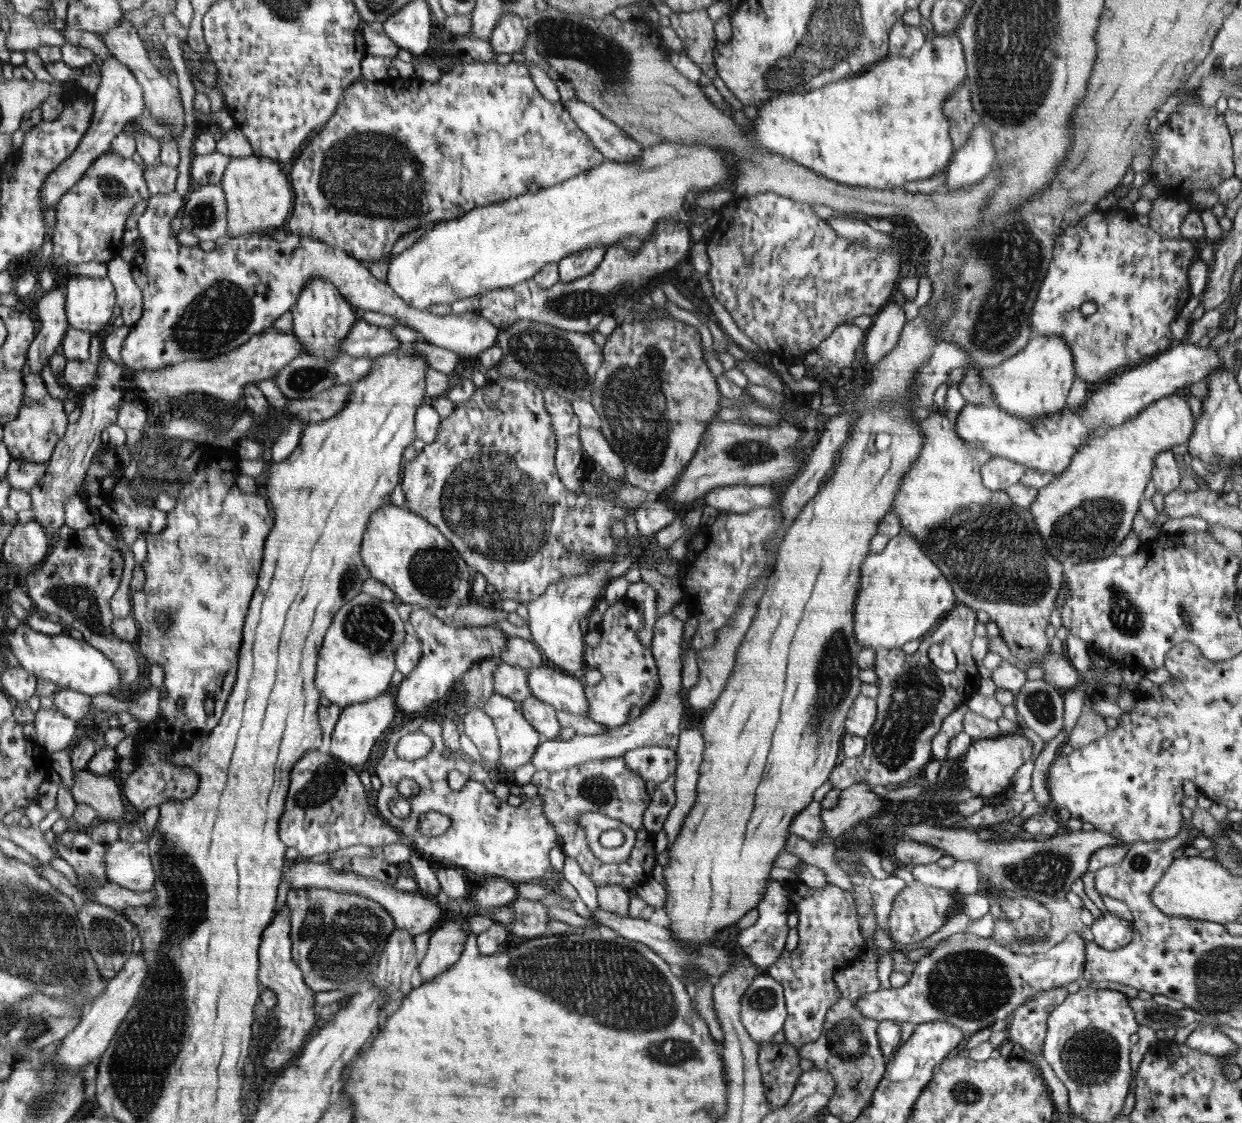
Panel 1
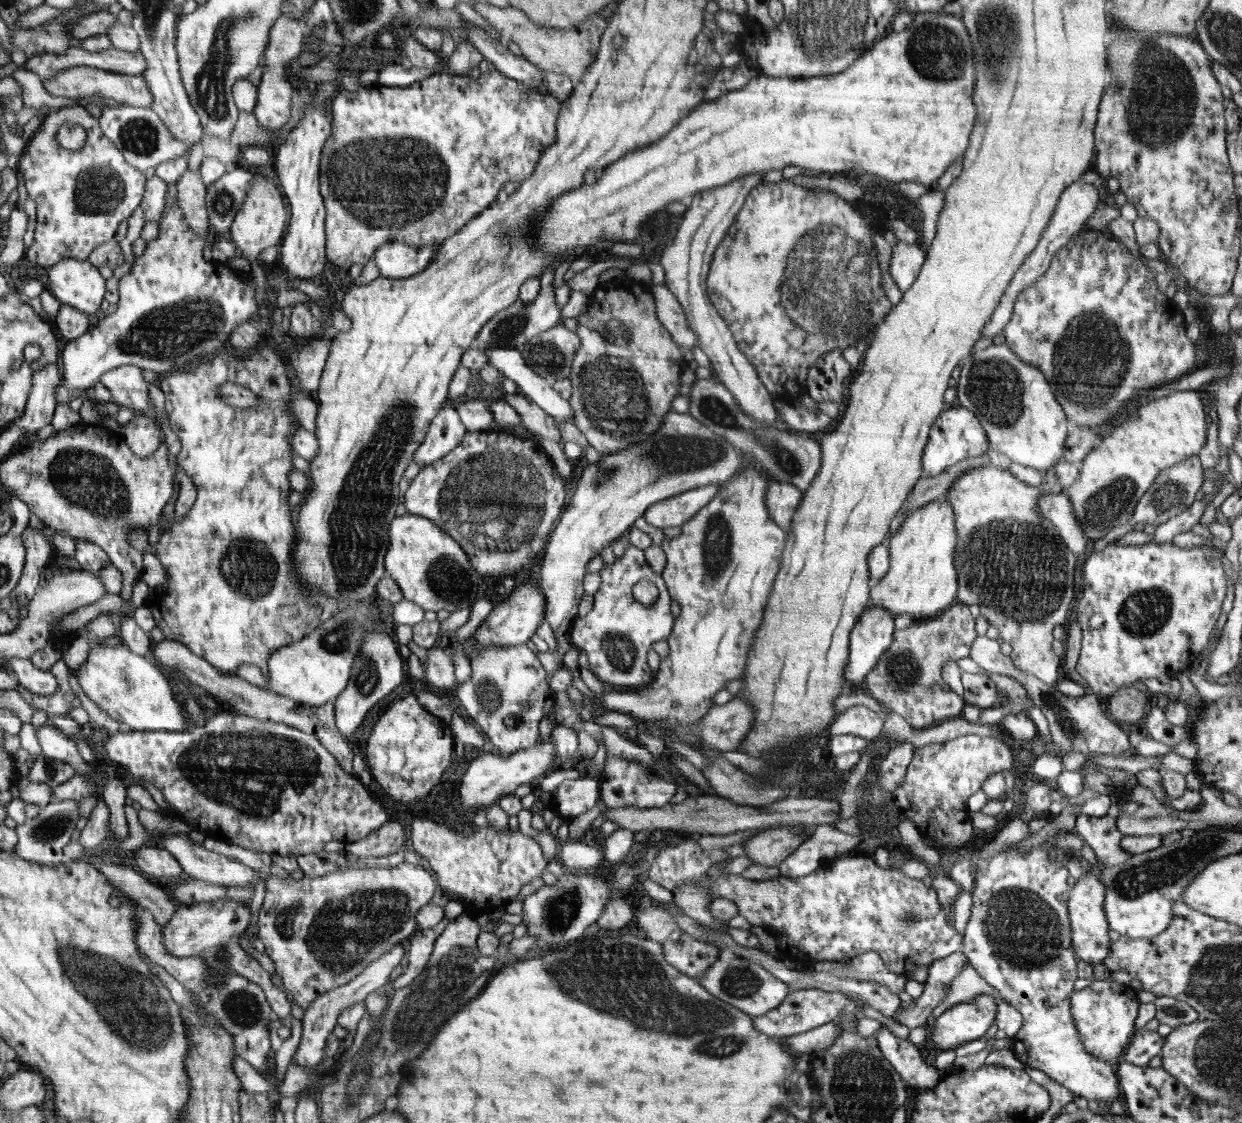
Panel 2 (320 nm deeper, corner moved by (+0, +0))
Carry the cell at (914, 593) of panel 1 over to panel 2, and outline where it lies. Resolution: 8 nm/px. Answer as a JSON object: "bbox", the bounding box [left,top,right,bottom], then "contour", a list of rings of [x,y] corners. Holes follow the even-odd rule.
{"bbox":[870,498,958,620],"contour":[[[948,498],[933,500],[908,514],[896,533],[890,533],[886,544],[889,548],[889,569],[876,586],[870,587],[870,603],[887,608],[895,617],[909,612],[914,620],[939,615],[957,602],[958,577],[954,566],[957,545],[955,512]]]}

